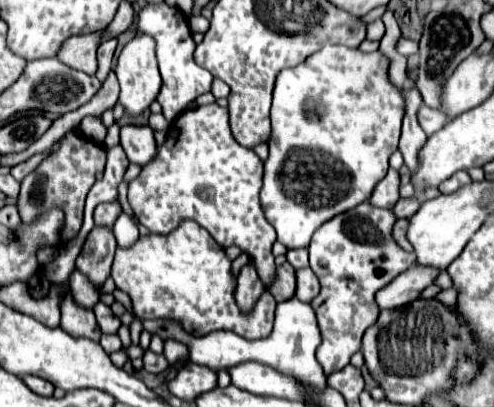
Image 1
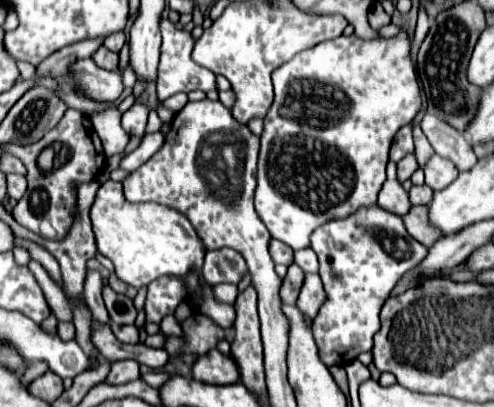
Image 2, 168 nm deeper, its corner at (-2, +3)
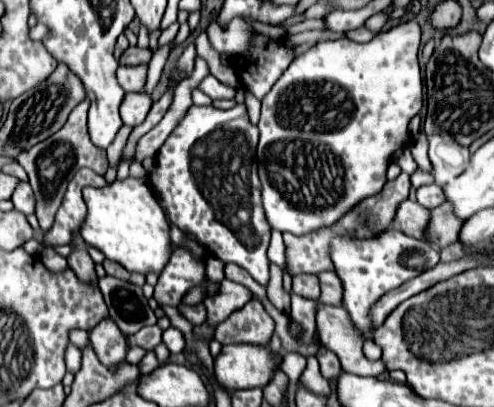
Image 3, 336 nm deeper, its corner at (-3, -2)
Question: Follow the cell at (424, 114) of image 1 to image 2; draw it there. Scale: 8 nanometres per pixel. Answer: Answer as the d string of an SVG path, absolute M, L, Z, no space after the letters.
M426 114L424 120L420 122L428 142L432 144L434 152L442 158L448 158L450 162L454 162L460 170L470 170L478 158L472 152L470 144L466 142L466 138L454 130L448 122L440 120L434 114Z

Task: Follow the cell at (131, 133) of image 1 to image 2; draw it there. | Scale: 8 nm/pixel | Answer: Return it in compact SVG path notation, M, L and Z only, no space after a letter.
M134 104L128 112L122 114L122 128L130 136L144 136L146 134L146 122L148 122L148 108L142 104Z

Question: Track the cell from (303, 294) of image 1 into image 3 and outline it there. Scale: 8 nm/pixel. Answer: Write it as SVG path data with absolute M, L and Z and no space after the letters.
M319 305L317 329L321 345L337 353L343 371L373 377L387 371L383 359L371 361L363 355L363 335L359 335L359 329L351 323L351 317L343 307Z

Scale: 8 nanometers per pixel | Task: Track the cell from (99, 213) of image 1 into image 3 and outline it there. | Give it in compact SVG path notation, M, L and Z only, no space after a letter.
M149 177L115 181L103 189L85 187L83 199L87 203L87 217L81 225L81 237L105 253L107 259L121 263L127 271L161 273L169 261L169 225L151 189Z

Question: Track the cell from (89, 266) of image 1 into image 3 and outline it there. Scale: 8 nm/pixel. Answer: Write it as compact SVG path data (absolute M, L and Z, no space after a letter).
M105 319L105 323L99 323L95 329L91 329L89 341L105 367L121 363L127 355L127 339L111 319Z

